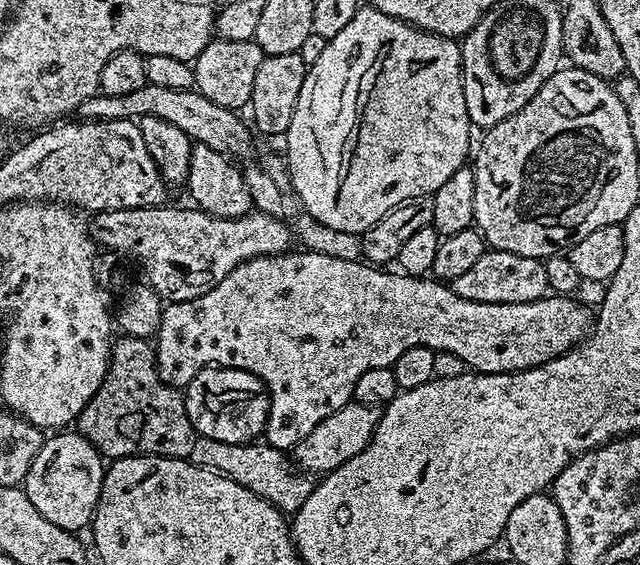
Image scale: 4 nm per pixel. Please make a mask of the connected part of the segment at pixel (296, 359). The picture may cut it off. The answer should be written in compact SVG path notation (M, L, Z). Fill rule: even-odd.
M303 250L298 252L299 254L295 253L270 254L269 256L257 256L253 260L245 260L240 266L233 268L233 272L229 272L229 276L225 276L225 280L221 280L221 284L217 284L212 290L205 292L205 296L197 296L197 300L189 300L188 302L172 302L164 305L163 315L159 321L159 333L153 342L155 363L159 369L159 375L161 380L170 386L186 388L193 380L193 376L197 376L197 372L201 372L206 366L224 366L234 370L244 370L260 378L267 385L267 394L271 398L269 400L265 442L266 445L284 452L294 451L297 443L305 440L305 436L309 436L309 432L313 432L313 428L317 428L317 424L321 424L321 420L333 416L333 412L337 412L337 408L341 408L346 402L352 401L355 396L357 379L364 372L369 372L369 368L391 367L397 360L397 356L401 356L401 352L405 352L405 348L424 346L441 354L452 354L457 356L457 360L463 362L468 371L477 374L512 374L518 370L528 370L534 366L540 366L549 360L560 358L562 354L568 354L573 347L579 345L591 333L593 325L592 307L580 302L578 297L575 296L548 293L532 302L518 302L517 304L478 302L477 300L465 300L461 296L457 296L457 292L453 292L450 285L444 284L431 276L414 278L402 272L390 274L390 269L372 266L363 260L357 262L337 260L333 256L321 256L312 250Z

